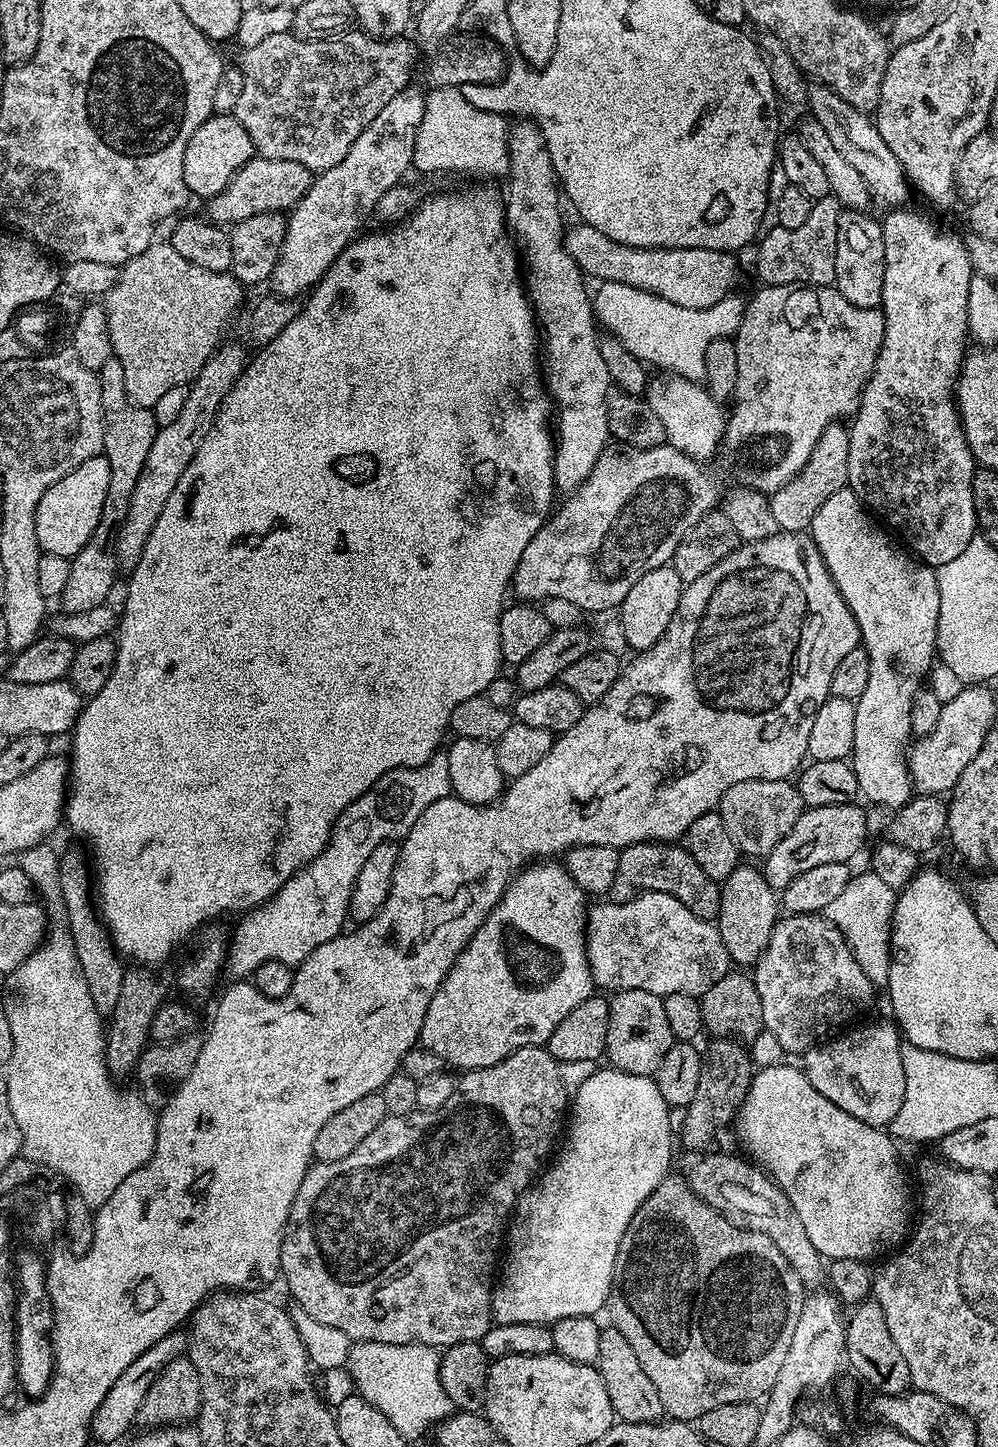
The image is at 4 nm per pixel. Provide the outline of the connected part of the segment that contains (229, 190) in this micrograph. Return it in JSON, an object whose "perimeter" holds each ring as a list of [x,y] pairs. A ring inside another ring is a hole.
{"perimeter":[[[253,155],[229,178],[227,186],[207,201],[207,219],[213,224],[231,226],[246,218],[254,218],[254,214],[287,213],[308,193],[313,179],[314,172],[298,162]]]}

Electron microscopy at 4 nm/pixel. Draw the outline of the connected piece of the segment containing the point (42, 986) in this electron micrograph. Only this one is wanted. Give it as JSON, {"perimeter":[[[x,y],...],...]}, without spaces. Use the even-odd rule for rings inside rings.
{"perimeter":[[[41,842],[18,856],[18,866],[26,878],[32,880],[45,913],[52,915],[53,912],[59,920],[47,925],[44,943],[7,977],[12,993],[2,1006],[8,1011],[12,1039],[12,1053],[6,1069],[8,1097],[14,1122],[18,1122],[18,1130],[22,1134],[23,1155],[45,1169],[53,1168],[58,1175],[65,1176],[76,1187],[73,1188],[75,1195],[81,1196],[88,1207],[95,1210],[104,1205],[106,1198],[110,1198],[110,1194],[114,1194],[114,1190],[118,1190],[118,1186],[122,1186],[134,1170],[152,1157],[158,1116],[139,1091],[127,1092],[124,1088],[116,1088],[117,1081],[108,1071],[108,1063],[104,1060],[106,1024],[90,998],[86,977],[75,953],[74,938],[67,923],[60,919],[65,915],[59,886],[61,857],[56,856],[50,845]]]}

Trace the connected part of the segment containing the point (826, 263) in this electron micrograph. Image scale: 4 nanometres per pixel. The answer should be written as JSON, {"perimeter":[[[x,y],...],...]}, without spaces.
{"perimeter":[[[831,194],[813,203],[810,214],[798,230],[786,230],[777,227],[763,233],[759,237],[756,248],[756,272],[760,275],[760,284],[771,286],[773,284],[790,284],[793,286],[828,286],[836,279],[834,274],[834,254],[838,246],[838,218],[842,211],[842,205],[836,196]]]}

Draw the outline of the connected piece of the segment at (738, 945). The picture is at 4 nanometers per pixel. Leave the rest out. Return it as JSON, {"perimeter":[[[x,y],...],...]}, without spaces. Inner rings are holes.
{"perimeter":[[[737,866],[722,881],[720,889],[718,927],[722,934],[722,942],[726,942],[729,961],[736,966],[755,965],[760,955],[766,950],[770,942],[770,934],[778,919],[778,896],[768,885],[763,871],[759,867],[744,867]]]}

